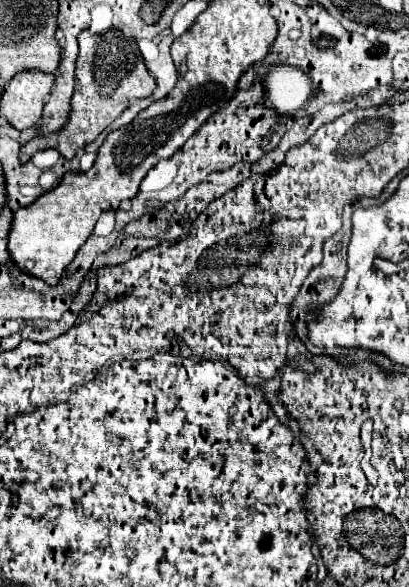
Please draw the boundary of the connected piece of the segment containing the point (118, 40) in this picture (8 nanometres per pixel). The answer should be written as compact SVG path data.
M86 31L86 39L80 39L80 53L76 61L76 89L72 95L70 119L62 131L48 137L34 137L30 143L22 145L22 163L30 161L32 155L40 149L52 147L62 153L62 157L72 159L78 149L92 143L122 111L136 99L150 97L156 83L148 73L140 49L132 37L126 37L122 31L108 31L102 35L92 35Z

